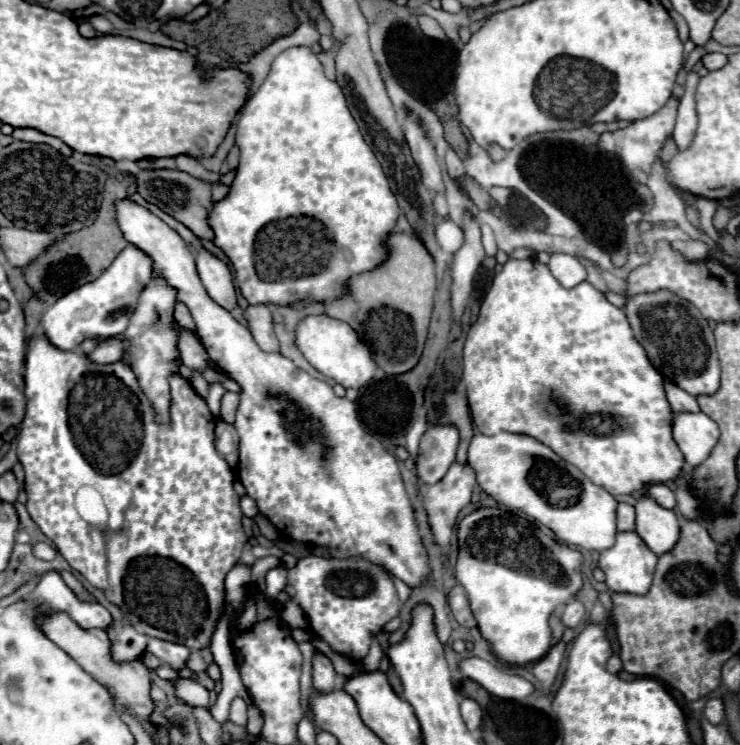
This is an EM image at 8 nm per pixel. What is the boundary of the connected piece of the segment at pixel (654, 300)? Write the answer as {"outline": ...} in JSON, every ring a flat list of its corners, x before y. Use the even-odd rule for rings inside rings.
{"outline":[[660,290,654,294,638,294,626,302,626,316,640,336,654,368,670,382,680,386,692,396,712,396,720,388,720,364,714,344,714,334,696,306,688,300]]}

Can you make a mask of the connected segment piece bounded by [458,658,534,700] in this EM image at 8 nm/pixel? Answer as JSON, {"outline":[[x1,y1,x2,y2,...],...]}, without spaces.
{"outline":[[464,658,460,660,458,670,466,678,484,686,490,694,504,700,522,700,534,692,534,686,528,680,514,674,506,674,482,658]]}

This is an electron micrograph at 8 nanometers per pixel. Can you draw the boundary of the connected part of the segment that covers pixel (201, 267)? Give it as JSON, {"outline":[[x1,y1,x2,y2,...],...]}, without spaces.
{"outline":[[200,248,196,254,196,268,208,296,224,310,234,310,238,302,236,302,236,290,228,264,216,258,206,248]]}

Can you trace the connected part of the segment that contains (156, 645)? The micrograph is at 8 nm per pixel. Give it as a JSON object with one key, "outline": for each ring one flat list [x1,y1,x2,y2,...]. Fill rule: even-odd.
{"outline":[[152,638,148,642,148,652,152,652,162,664,170,666,172,670,182,670,186,666,186,660,190,656,190,650,184,648,182,644,172,644,166,640,156,640]]}

